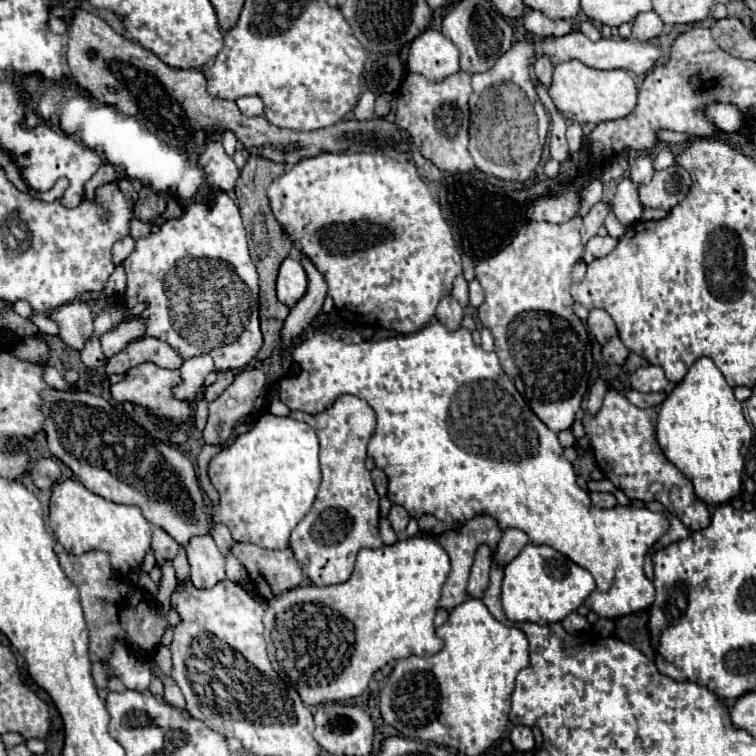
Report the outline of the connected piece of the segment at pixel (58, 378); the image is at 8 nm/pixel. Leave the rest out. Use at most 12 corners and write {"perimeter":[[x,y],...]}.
{"perimeter":[[43,362],[43,377],[49,386],[59,391],[72,391],[54,366]]}

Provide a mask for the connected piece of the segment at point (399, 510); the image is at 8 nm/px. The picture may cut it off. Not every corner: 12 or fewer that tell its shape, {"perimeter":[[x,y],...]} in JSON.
{"perimeter":[[393,505],[389,521],[395,533],[403,533],[409,515],[403,507]]}

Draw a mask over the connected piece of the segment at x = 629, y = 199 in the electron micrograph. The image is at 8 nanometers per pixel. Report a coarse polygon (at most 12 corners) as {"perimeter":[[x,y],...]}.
{"perimeter":[[625,177],[613,197],[621,225],[641,219],[637,185]]}

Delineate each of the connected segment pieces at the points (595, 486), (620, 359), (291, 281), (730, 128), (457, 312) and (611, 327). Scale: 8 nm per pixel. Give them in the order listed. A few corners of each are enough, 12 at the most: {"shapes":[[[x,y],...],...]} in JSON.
{"shapes":[[[606,478],[590,480],[590,492],[614,493],[616,487]],[[615,335],[603,347],[609,365],[623,365],[629,349]],[[287,257],[277,276],[277,298],[293,307],[307,291],[307,273]],[[709,105],[707,117],[725,133],[743,131],[735,105]],[[443,297],[435,317],[457,331],[463,309],[453,297]],[[591,309],[587,327],[605,345],[615,335],[615,323],[603,309]]]}

